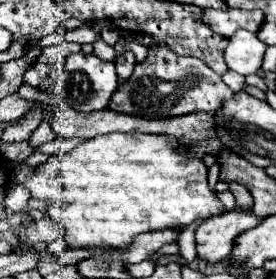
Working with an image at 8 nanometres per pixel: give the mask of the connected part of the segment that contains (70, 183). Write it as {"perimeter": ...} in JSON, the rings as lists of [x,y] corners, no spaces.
{"perimeter":[[[107,133],[107,135],[99,135],[93,139],[85,139],[81,141],[73,151],[69,153],[59,153],[59,155],[51,155],[45,163],[37,165],[35,171],[31,173],[31,177],[27,177],[25,183],[21,183],[25,189],[31,191],[33,199],[41,199],[47,203],[47,211],[45,215],[57,223],[63,225],[63,237],[67,241],[67,245],[71,249],[95,249],[95,247],[109,247],[109,249],[127,249],[129,245],[133,245],[135,237],[145,233],[145,231],[153,231],[153,229],[167,229],[167,227],[185,227],[189,223],[193,223],[197,217],[209,217],[209,215],[217,215],[221,213],[221,203],[217,199],[215,193],[211,193],[209,185],[207,185],[207,167],[203,161],[199,159],[187,159],[183,155],[179,155],[175,151],[177,143],[173,137],[163,137],[163,135],[135,135],[135,133]]]}

